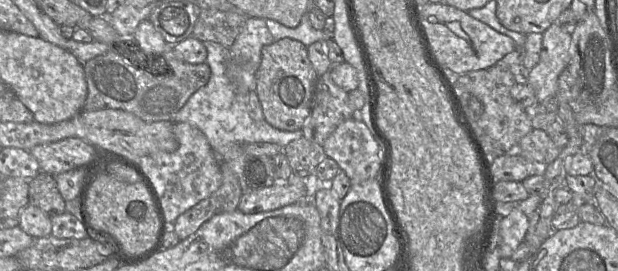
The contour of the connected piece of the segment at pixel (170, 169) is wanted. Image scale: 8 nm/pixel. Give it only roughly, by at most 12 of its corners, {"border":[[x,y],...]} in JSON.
{"border":[[174,123],[175,152],[137,162],[169,226],[222,184],[206,136]]}

